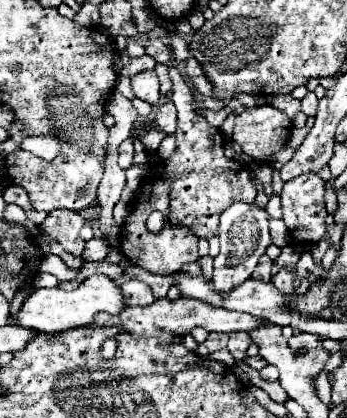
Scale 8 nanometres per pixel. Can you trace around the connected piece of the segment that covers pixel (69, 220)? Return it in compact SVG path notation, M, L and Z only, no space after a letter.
M53 209L47 219L39 225L41 235L55 239L63 245L63 249L71 255L81 255L85 249L85 241L81 239L79 231L87 225L87 219L83 219L77 211L69 209Z

